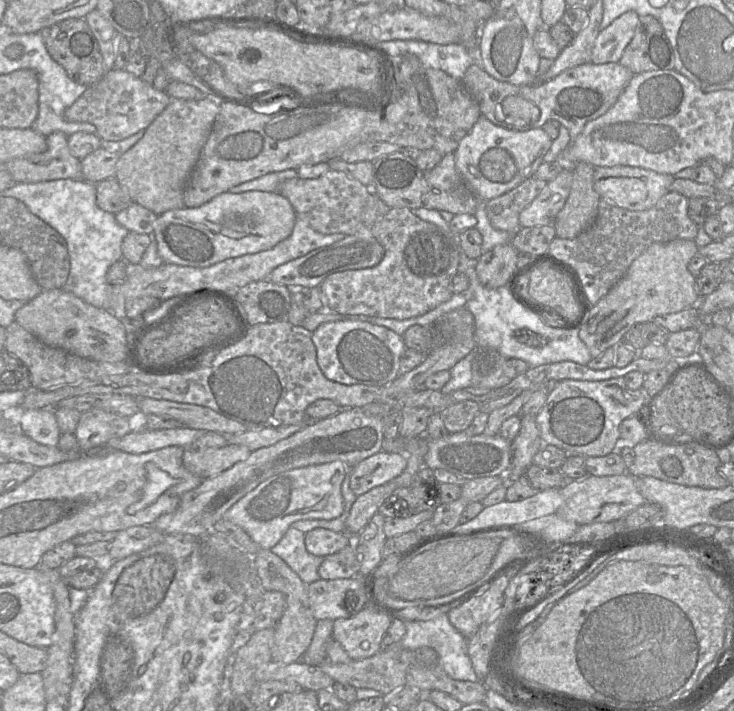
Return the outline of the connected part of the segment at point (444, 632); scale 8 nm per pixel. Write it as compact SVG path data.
M441 614L431 620L411 620L406 622L406 633L400 645L406 650L431 647L439 655L440 663L449 677L462 681L479 681L468 655L467 639L451 624L447 614Z

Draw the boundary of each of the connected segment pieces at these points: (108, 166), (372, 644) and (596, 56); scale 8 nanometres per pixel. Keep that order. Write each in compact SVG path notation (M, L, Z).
M99 148L80 160L82 179L97 184L115 177L116 164L122 154L108 152Z
M364 607L351 617L334 620L332 638L352 660L365 659L382 649L382 638L391 623L386 614Z
M629 10L601 30L592 49L591 63L618 63L634 37L639 17L637 12Z

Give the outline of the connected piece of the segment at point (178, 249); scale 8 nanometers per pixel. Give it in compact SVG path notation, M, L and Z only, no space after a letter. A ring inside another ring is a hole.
M247 191L242 193L221 193L209 202L193 208L166 211L158 216L153 234L158 254L164 263L191 267L208 267L229 258L255 254L269 250L293 231L296 212L287 198L279 193Z

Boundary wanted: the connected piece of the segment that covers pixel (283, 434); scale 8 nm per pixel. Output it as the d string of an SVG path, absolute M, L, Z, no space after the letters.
M310 420L302 423L280 426L277 428L264 428L261 430L246 430L228 437L229 444L244 445L250 451L270 446L303 429Z

